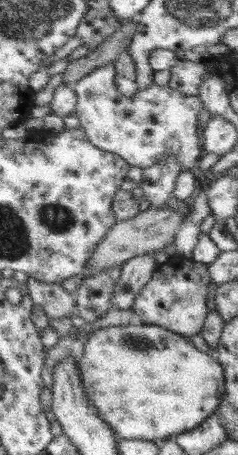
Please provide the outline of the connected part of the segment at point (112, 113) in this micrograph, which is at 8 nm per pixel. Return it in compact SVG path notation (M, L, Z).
M108 64L94 69L74 87L78 97L76 116L89 141L144 170L175 156L183 169L196 171L203 155L199 141L199 113L204 109L203 100L199 96L185 95L168 83L164 86L152 83L139 89L135 97L125 97L119 91L116 75L116 67Z

